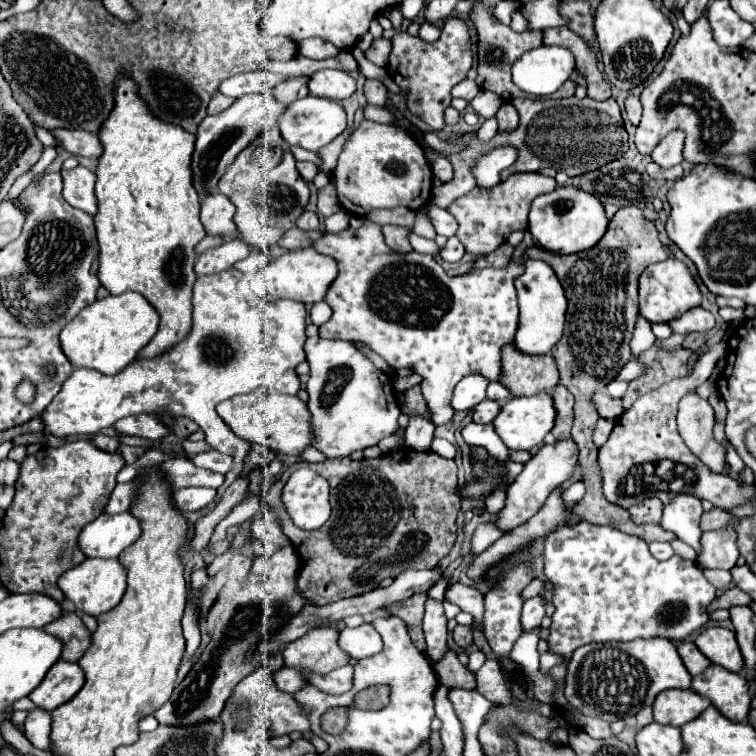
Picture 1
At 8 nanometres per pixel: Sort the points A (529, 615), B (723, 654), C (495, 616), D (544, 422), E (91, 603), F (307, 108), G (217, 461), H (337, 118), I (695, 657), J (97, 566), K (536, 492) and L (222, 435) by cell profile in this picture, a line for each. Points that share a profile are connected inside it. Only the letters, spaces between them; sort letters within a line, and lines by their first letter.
A
B
C
D
E J
F H
G
I
K
L

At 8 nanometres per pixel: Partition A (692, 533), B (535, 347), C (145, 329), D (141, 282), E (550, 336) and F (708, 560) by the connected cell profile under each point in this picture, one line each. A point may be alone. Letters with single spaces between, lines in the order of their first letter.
A
B E
C
D
F

